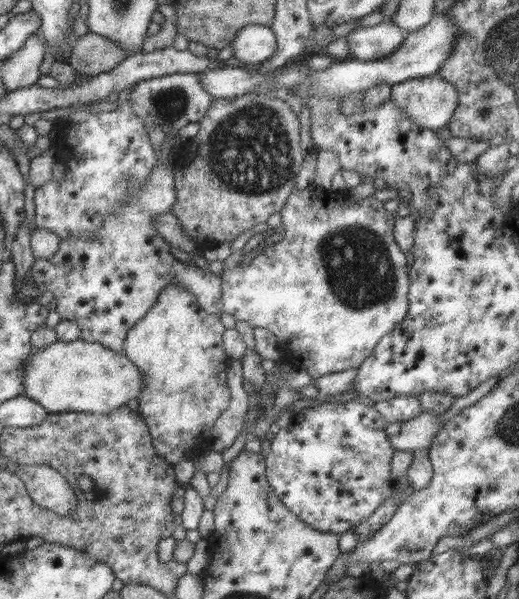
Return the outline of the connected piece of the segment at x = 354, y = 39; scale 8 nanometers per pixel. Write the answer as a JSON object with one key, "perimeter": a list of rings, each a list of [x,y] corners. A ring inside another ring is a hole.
{"perimeter":[[[381,22],[367,28],[355,28],[345,36],[349,50],[348,58],[356,60],[379,60],[391,54],[405,38],[399,27],[390,22]]]}

